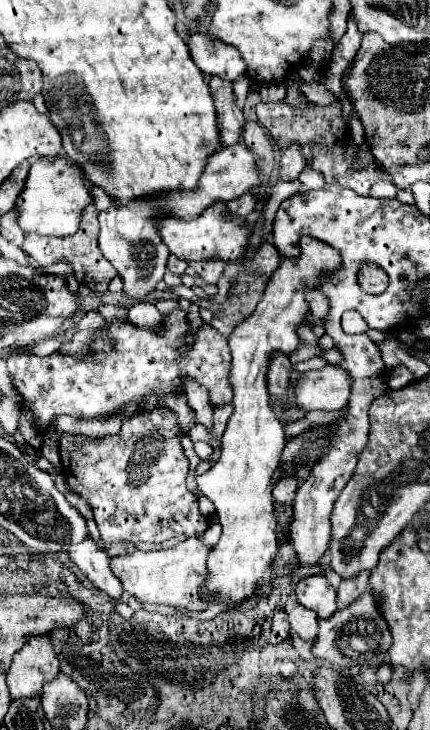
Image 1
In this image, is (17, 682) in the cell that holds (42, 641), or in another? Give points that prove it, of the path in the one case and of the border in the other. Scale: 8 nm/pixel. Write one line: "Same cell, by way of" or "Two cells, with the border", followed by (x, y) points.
Same cell, by way of (20, 667)

